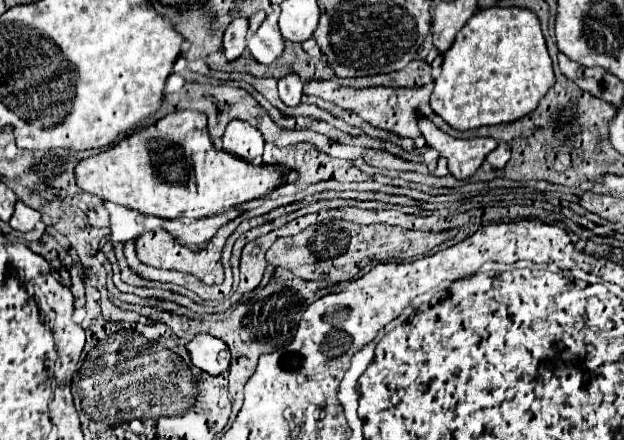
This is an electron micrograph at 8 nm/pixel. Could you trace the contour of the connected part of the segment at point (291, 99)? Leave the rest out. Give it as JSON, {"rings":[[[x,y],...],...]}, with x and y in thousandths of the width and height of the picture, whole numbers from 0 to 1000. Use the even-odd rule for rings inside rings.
{"rings":[[[460,168],[447,182],[447,218],[460,241],[476,241],[486,218],[486,186],[476,168]]]}

